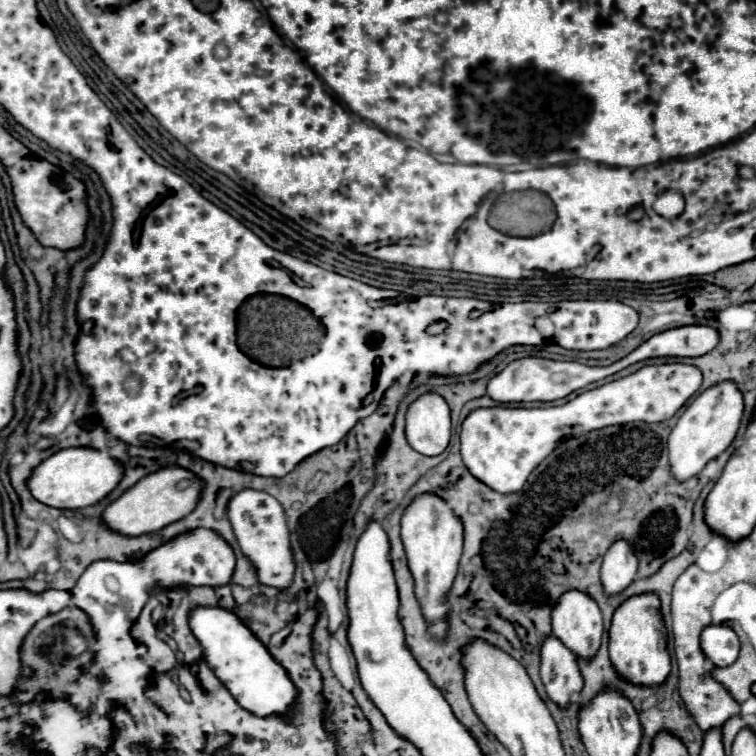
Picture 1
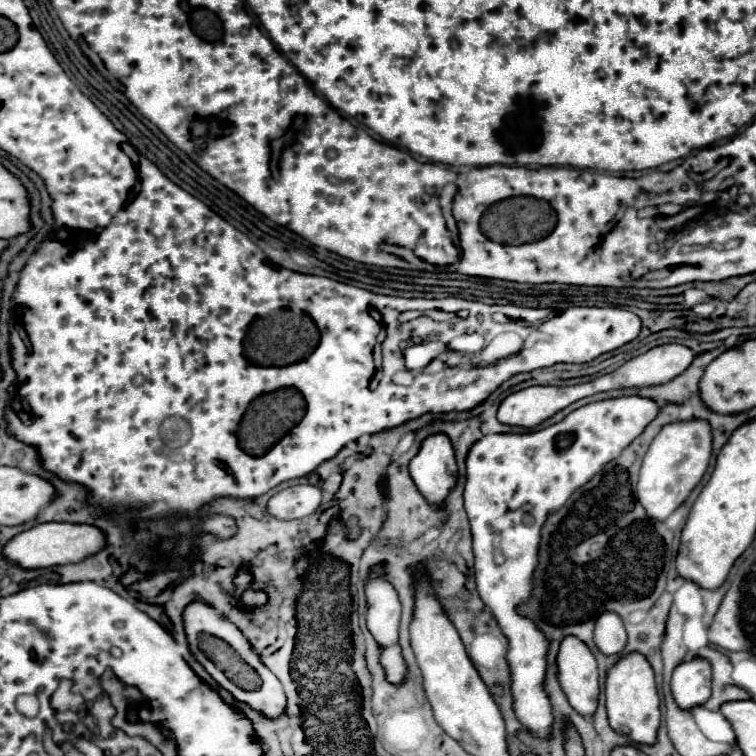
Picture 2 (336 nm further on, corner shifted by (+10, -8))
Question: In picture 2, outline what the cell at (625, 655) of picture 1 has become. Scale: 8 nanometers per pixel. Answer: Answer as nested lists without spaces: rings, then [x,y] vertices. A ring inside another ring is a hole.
[[[640,652],[624,654],[606,674],[606,710],[610,726],[640,744],[652,744],[660,726],[660,698],[650,662]]]

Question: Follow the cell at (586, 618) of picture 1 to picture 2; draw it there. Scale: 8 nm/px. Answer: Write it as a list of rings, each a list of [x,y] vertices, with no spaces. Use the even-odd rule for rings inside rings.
[[[566,636],[560,642],[556,656],[558,682],[570,706],[582,716],[592,716],[598,706],[598,668],[590,648],[576,636]]]

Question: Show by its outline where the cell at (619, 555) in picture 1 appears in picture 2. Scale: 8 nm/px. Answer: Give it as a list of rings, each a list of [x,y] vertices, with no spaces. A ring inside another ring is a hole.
[[[602,612],[596,620],[594,642],[604,654],[618,654],[626,644],[626,630],[616,612]]]

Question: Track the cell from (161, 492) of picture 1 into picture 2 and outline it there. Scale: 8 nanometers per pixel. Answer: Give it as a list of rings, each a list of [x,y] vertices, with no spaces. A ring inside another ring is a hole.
[[[46,522],[38,524],[4,546],[4,556],[22,568],[48,568],[58,564],[82,562],[88,556],[98,554],[106,546],[106,534],[92,524],[70,524],[70,522]]]

